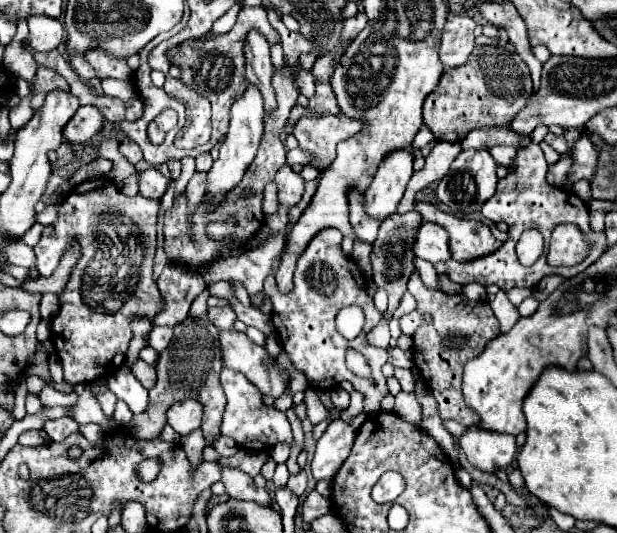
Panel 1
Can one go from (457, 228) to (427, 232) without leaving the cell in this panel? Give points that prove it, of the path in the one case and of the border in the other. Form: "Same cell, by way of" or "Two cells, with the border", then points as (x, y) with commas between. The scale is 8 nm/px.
Two cells, with the border (423, 220), (427, 222), (437, 223), (440, 227), (443, 227), (447, 231), (447, 238), (449, 239), (449, 248), (451, 251), (451, 256)

